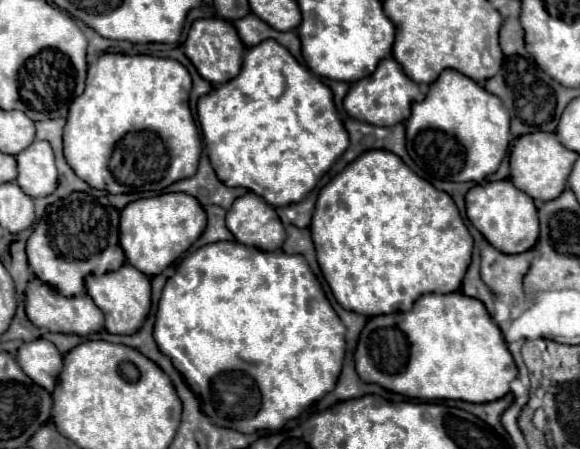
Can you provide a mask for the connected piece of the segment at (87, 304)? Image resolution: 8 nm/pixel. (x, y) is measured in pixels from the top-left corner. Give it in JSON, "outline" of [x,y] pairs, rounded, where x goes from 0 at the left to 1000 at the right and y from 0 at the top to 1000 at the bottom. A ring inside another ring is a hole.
{"outline":[[[66,619],[52,624],[52,633],[45,641],[45,699],[48,699],[48,708],[59,726],[79,731],[83,739],[152,748],[152,744],[172,739],[179,731],[176,690],[169,690],[169,682],[162,682],[162,668],[152,655],[114,664],[114,659],[100,655],[90,637],[83,637],[79,628],[72,628]]]}

